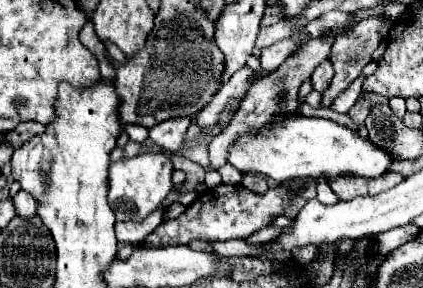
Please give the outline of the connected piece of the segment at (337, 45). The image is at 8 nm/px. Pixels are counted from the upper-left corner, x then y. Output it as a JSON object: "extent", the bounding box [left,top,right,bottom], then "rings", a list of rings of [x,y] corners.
{"extent":[320,18,392,108],"rings":[[[368,18],[366,22],[360,22],[358,26],[352,26],[350,30],[346,30],[346,34],[340,34],[340,36],[336,38],[336,42],[334,42],[334,46],[332,46],[332,52],[330,52],[330,62],[332,62],[332,66],[334,66],[334,78],[330,80],[330,88],[322,94],[322,102],[320,102],[322,108],[328,108],[328,106],[332,104],[332,100],[334,100],[342,90],[346,90],[346,86],[348,86],[350,82],[354,82],[354,80],[360,76],[362,68],[372,62],[372,52],[374,52],[374,50],[378,48],[378,44],[382,42],[382,36],[388,36],[390,26],[392,26],[392,24],[382,22],[382,18]]]}

